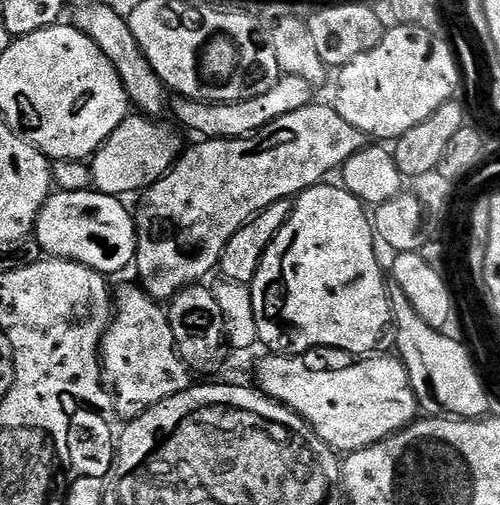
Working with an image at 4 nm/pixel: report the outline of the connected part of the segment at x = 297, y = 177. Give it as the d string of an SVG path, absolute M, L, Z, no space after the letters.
M310 104L299 108L299 112L291 112L287 116L283 116L279 120L275 120L271 124L267 124L262 130L258 130L256 134L248 138L211 138L208 140L198 141L198 146L193 146L184 151L173 163L172 170L169 170L160 180L148 190L140 195L141 207L135 210L135 221L137 223L137 256L135 259L135 271L141 279L139 285L150 298L154 300L172 300L184 286L191 286L205 280L209 273L218 269L221 253L225 245L231 240L231 236L235 236L235 232L239 232L239 228L247 225L254 216L263 208L267 208L271 204L275 204L284 198L292 199L301 193L302 190L310 190L315 185L324 183L329 173L336 171L344 166L345 161L351 156L355 156L355 152L364 150L367 145L367 136L363 132L359 132L359 128L355 128L355 124L347 124L347 120L343 120L343 116L339 116L339 112L332 105L317 106L318 104Z

